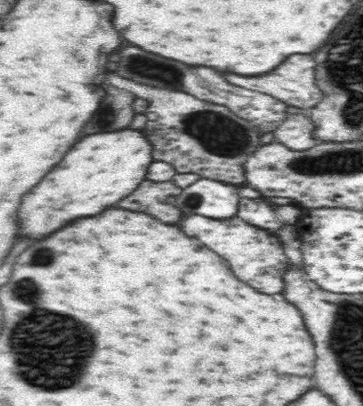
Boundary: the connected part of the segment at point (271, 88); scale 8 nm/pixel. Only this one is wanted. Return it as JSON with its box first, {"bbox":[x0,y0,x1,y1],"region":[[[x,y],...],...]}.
{"bbox":[226,56,323,110],"region":[[[290,56],[278,72],[270,72],[270,76],[258,76],[258,78],[242,78],[242,76],[226,76],[226,80],[234,86],[248,89],[254,92],[266,94],[285,102],[290,107],[309,110],[322,100],[323,92],[315,80],[317,60],[312,56]]]}

